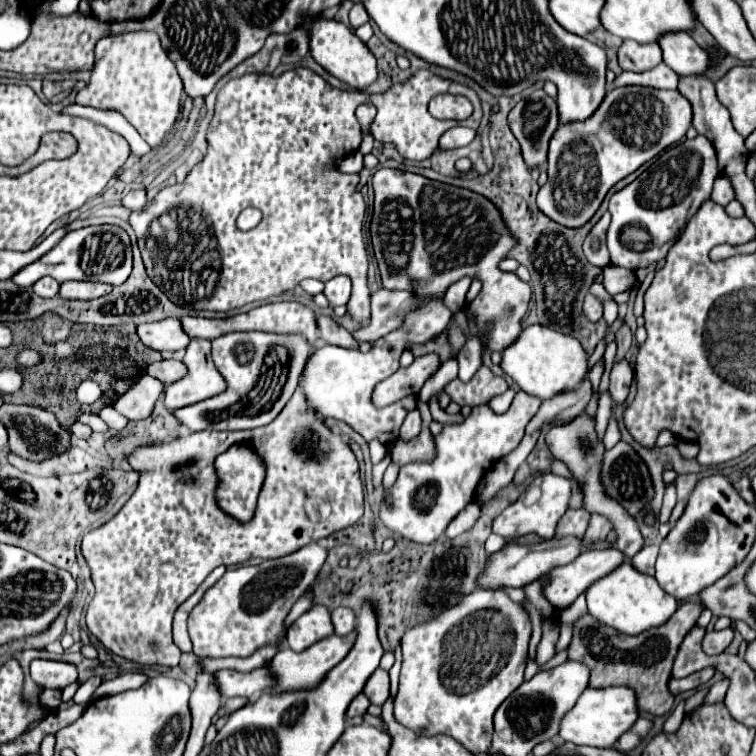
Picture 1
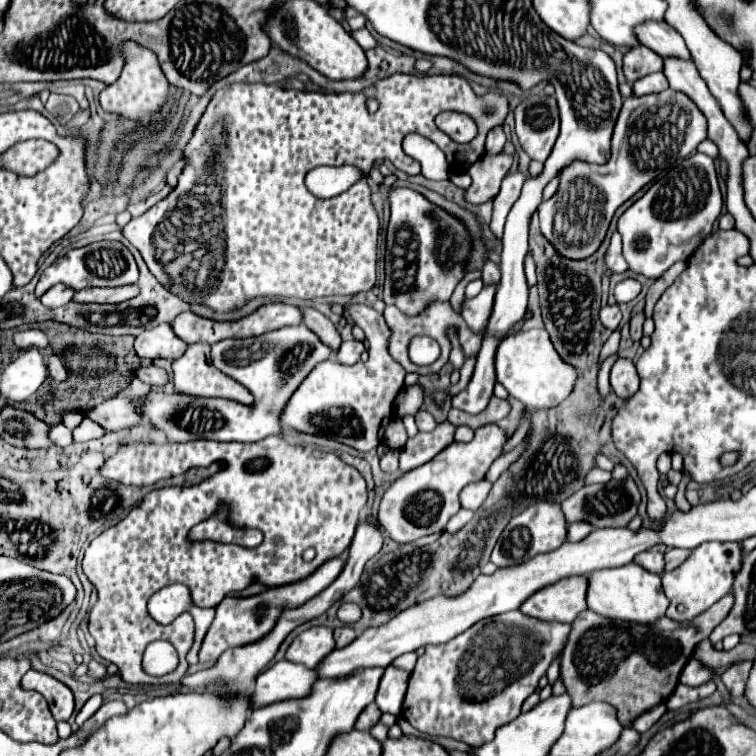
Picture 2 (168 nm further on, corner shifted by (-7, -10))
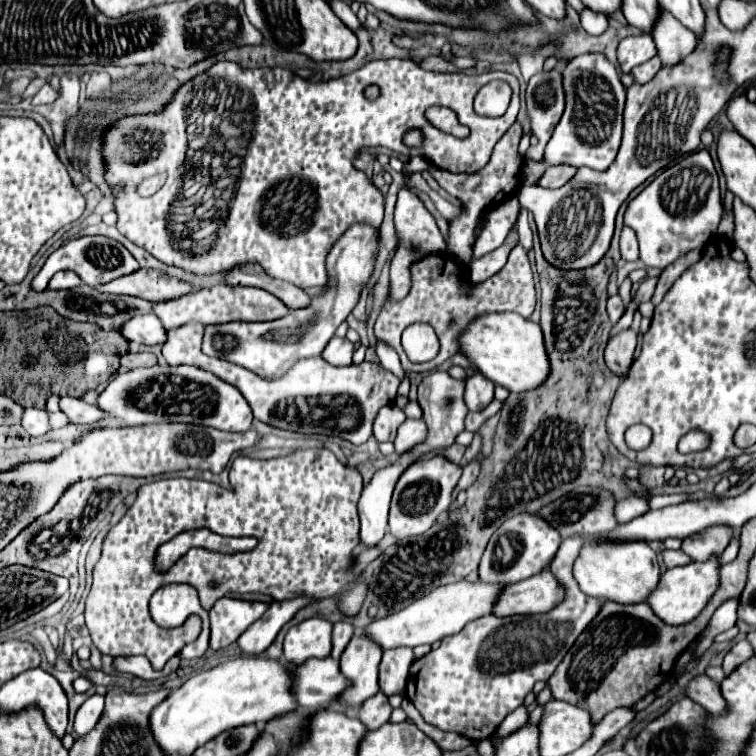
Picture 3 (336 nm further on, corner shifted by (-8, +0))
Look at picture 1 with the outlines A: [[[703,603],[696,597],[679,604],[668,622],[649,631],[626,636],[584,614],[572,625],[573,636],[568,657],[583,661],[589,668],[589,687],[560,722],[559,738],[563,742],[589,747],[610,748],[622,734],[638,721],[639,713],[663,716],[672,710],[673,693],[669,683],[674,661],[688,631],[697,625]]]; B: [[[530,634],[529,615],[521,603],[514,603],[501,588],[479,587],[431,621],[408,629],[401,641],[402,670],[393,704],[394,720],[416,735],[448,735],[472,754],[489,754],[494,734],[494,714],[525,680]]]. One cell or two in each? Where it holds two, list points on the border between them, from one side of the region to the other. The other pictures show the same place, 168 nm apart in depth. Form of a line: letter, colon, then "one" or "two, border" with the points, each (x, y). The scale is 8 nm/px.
A: two, border (589, 687), (606, 687), (611, 685), (629, 687), (636, 695), (636, 708), (639, 712)
B: one

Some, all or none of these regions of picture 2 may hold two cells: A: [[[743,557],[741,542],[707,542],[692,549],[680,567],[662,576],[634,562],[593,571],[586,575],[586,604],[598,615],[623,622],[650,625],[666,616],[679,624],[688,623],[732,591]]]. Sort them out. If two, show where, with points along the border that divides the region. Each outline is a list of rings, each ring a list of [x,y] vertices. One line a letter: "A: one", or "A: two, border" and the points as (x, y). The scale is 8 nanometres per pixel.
A: two, border (662, 576), (661, 587), (669, 602), (665, 612), (666, 615)

